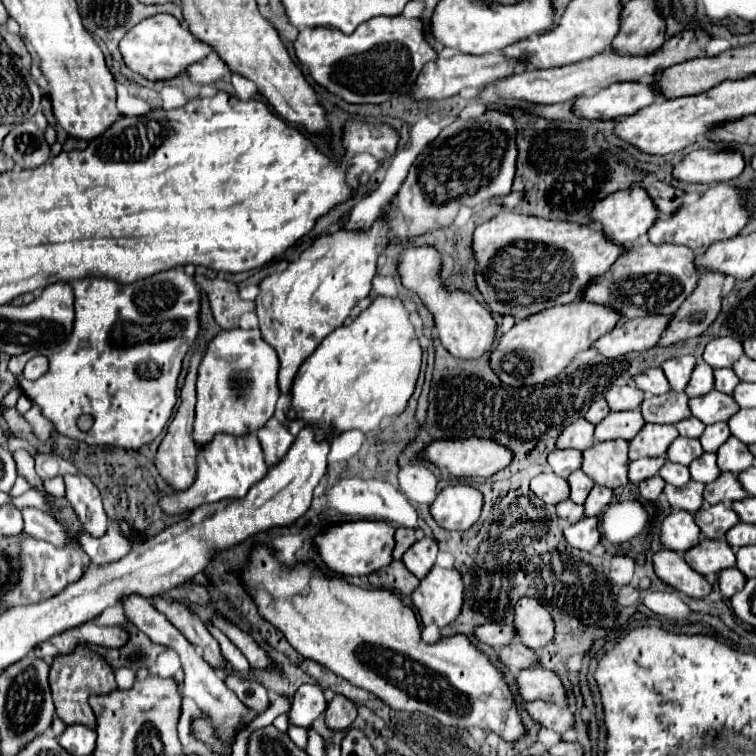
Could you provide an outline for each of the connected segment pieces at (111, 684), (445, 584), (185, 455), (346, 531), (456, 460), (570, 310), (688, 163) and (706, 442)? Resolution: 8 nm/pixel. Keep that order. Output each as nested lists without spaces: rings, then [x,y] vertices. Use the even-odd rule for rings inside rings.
[[[76,647],[70,655],[56,655],[50,665],[48,681],[50,681],[50,689],[52,689],[52,697],[54,697],[56,715],[66,725],[82,723],[92,729],[96,725],[96,717],[94,717],[92,707],[88,705],[88,697],[90,695],[104,695],[104,693],[110,693],[116,689],[112,667],[104,661],[104,657],[100,657],[90,647]]]
[[[434,565],[412,593],[412,603],[424,625],[436,623],[440,629],[450,625],[464,605],[464,583],[460,571]]]
[[[194,351],[190,357],[190,367],[188,367],[184,387],[180,391],[180,405],[176,409],[172,423],[168,425],[168,431],[158,447],[158,453],[156,453],[156,467],[158,467],[160,475],[178,491],[188,489],[196,477],[196,453],[198,453],[198,449],[194,447],[194,439],[192,439],[192,423],[194,423],[194,403],[196,403],[196,391],[194,391],[196,389],[196,371],[198,371],[200,359],[202,359],[202,353]]]
[[[372,519],[344,521],[320,533],[314,539],[314,543],[328,569],[332,569],[338,575],[350,575],[350,577],[358,575],[360,577],[360,575],[370,575],[392,563],[394,527],[388,525],[386,521],[372,521]]]
[[[452,439],[452,441],[434,441],[426,451],[424,457],[430,459],[434,465],[448,467],[450,475],[466,477],[466,479],[486,479],[492,477],[496,471],[504,469],[512,461],[512,453],[508,447],[502,447],[490,439]]]
[[[586,299],[550,307],[538,315],[518,321],[508,333],[502,335],[498,347],[490,357],[492,369],[506,385],[512,387],[544,383],[546,379],[560,375],[580,351],[588,349],[606,331],[612,331],[620,321],[622,315],[618,315],[614,307],[600,307],[600,303],[586,303]]]
[[[698,149],[674,167],[674,177],[686,183],[714,183],[736,179],[744,171],[744,155],[732,149]]]
[[[714,423],[708,425],[706,431],[700,437],[700,443],[704,447],[704,451],[718,451],[718,447],[730,437],[730,429],[728,423]]]

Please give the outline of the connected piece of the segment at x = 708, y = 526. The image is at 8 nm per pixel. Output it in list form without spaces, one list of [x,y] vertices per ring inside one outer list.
[[[724,503],[712,505],[710,509],[704,507],[694,517],[698,527],[702,529],[702,535],[708,539],[724,539],[726,531],[740,523],[736,511]]]

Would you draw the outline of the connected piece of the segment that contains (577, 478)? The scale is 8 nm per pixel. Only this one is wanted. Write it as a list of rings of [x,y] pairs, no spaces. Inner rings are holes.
[[[574,471],[570,477],[568,477],[568,483],[570,483],[570,499],[574,503],[584,503],[586,501],[586,495],[590,493],[590,489],[594,487],[594,481],[584,473],[584,471]]]

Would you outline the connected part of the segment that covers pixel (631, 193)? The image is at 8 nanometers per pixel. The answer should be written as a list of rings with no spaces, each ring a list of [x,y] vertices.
[[[644,187],[620,189],[598,201],[592,219],[604,225],[604,233],[616,243],[632,243],[658,219],[658,209]]]

